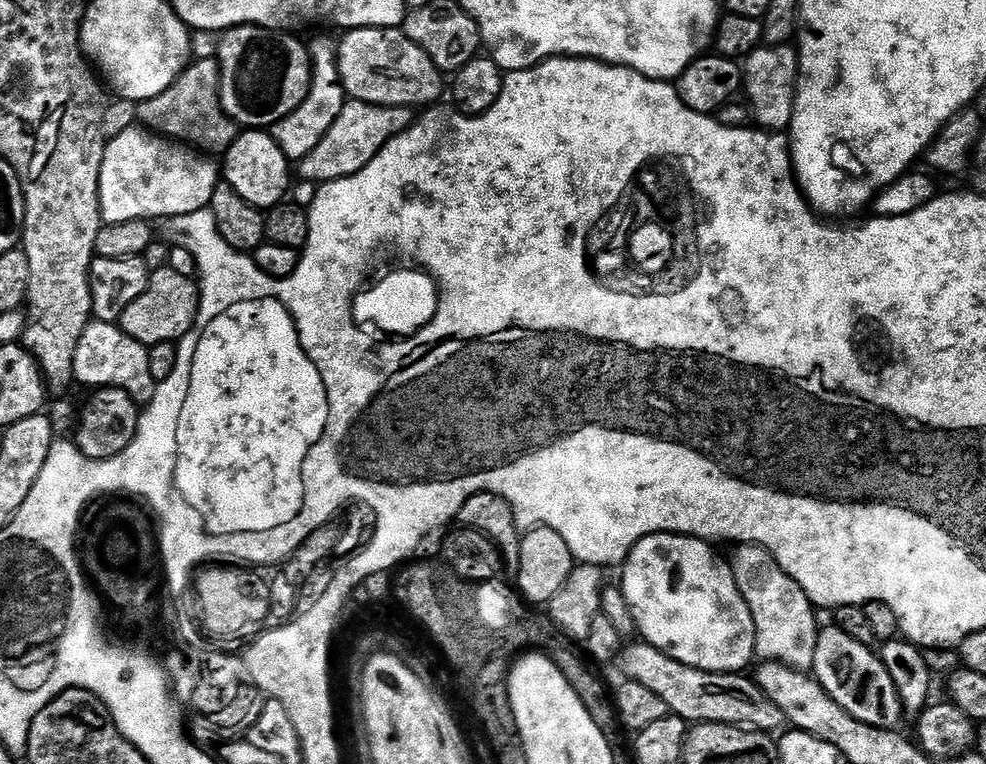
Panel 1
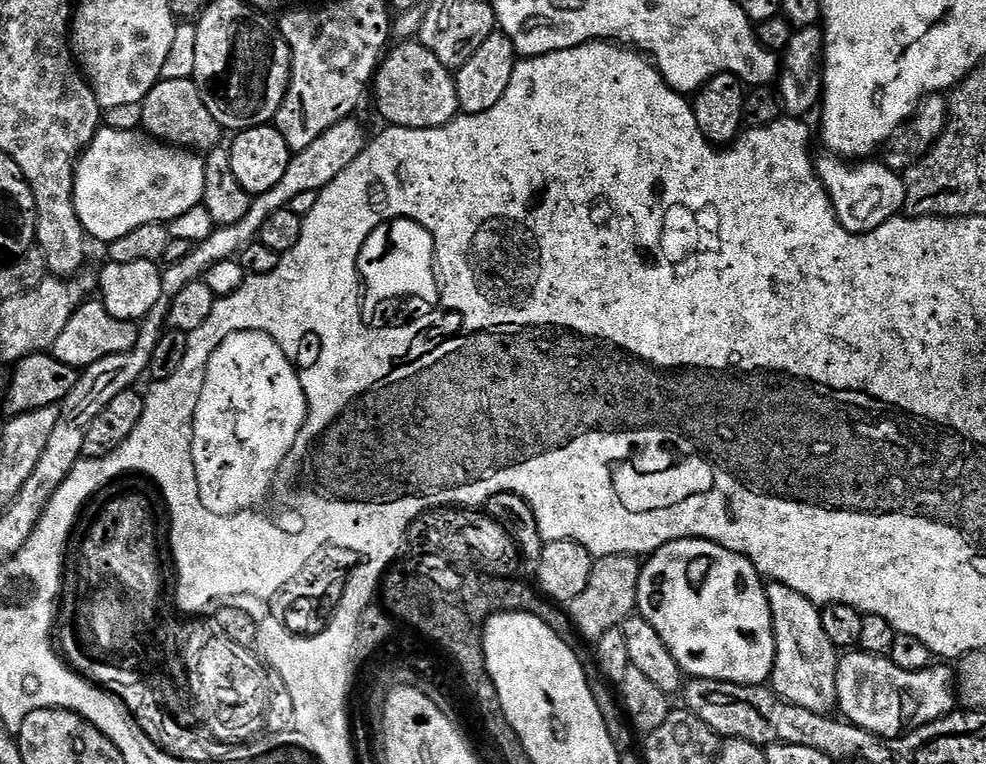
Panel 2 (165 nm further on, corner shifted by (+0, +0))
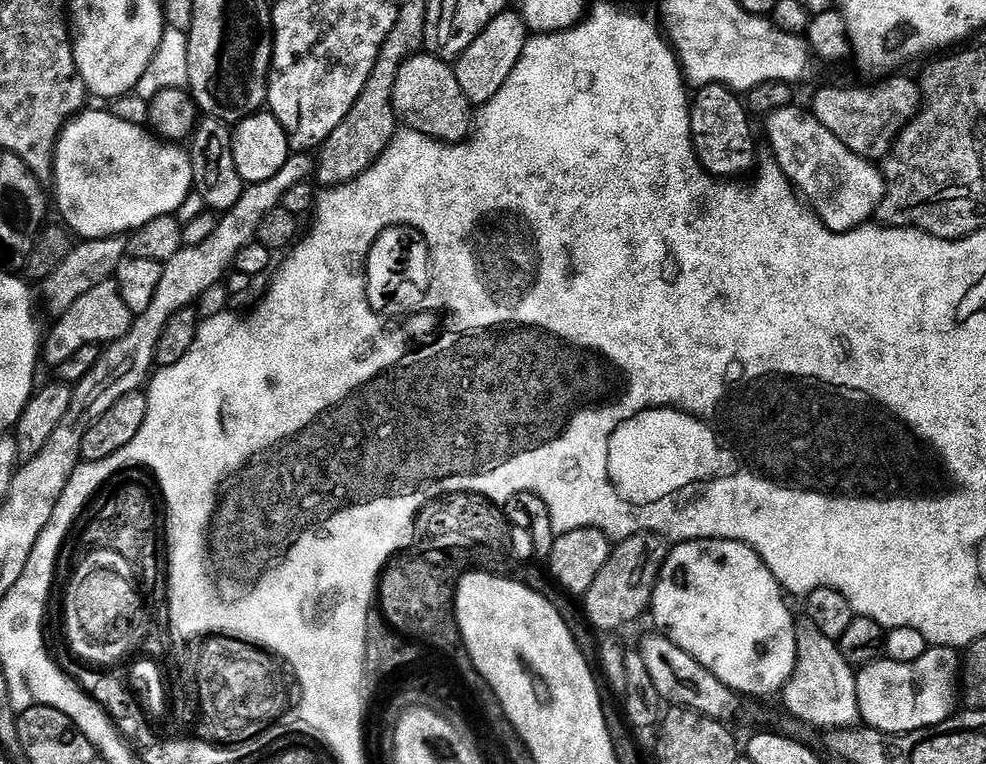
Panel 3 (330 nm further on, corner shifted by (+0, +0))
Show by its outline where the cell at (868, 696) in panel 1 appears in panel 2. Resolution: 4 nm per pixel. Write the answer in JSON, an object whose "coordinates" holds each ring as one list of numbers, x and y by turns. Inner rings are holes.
{"coordinates":[[848,650,836,665,838,712,850,724,886,738,907,736,916,728,940,720,953,711,956,677,953,669,933,666,922,670,902,670,887,656,871,656]]}

